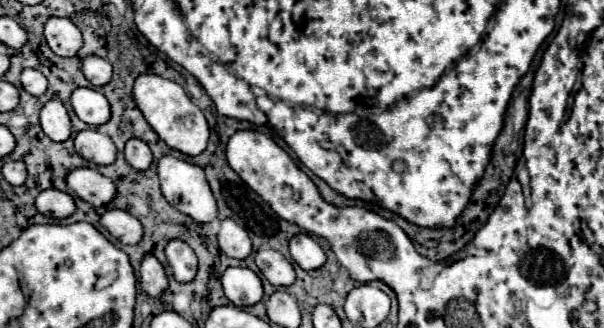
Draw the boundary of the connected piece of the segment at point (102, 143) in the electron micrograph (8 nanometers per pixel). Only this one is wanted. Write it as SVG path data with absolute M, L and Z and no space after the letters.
M92 128L78 132L78 136L74 138L74 146L82 158L86 158L88 162L94 162L94 164L112 164L118 154L112 138L100 134L98 130L92 130Z

